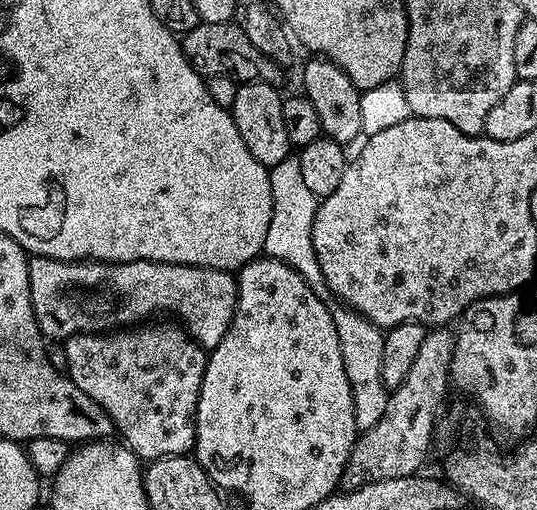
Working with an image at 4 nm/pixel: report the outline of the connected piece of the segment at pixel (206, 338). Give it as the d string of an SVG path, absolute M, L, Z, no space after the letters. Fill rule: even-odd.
M35 256L28 261L27 271L29 272L29 292L33 300L35 319L39 325L39 331L43 333L44 339L47 340L66 340L72 338L74 334L98 334L100 332L111 332L116 328L130 328L136 324L142 323L144 319L146 319L143 318L146 314L151 314L154 310L167 309L169 313L176 314L176 316L171 316L178 319L183 329L186 330L204 350L210 352L214 350L217 344L221 344L225 332L229 332L231 321L235 315L235 300L237 297L236 275L226 270L214 270L208 266L178 266L176 262L93 262L90 260L85 262L62 262L61 260Z

